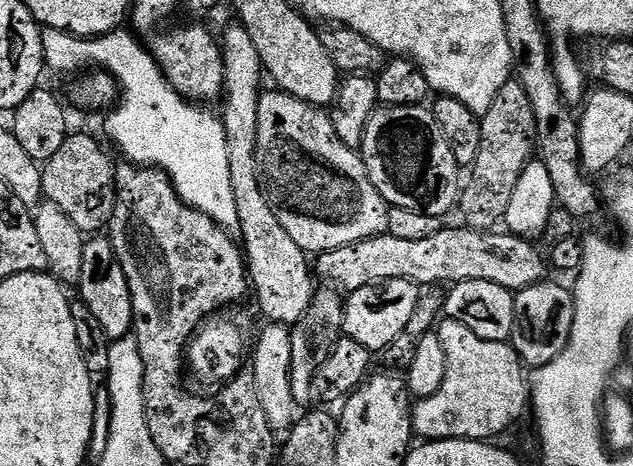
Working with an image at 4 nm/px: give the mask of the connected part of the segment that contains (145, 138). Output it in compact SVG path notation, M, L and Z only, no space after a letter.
M43 28L42 46L44 47L44 65L47 70L55 69L58 73L74 73L77 69L86 69L90 61L95 61L99 70L105 71L117 82L120 90L120 100L116 107L111 108L106 117L106 133L118 144L125 160L139 167L162 169L170 176L179 197L208 215L217 225L227 231L237 230L238 216L236 215L236 198L232 196L232 179L228 169L228 143L226 132L222 126L221 116L209 113L209 108L199 107L181 97L168 83L162 69L154 61L149 48L138 41L133 32L125 28L106 33L103 37L74 37L71 33Z

